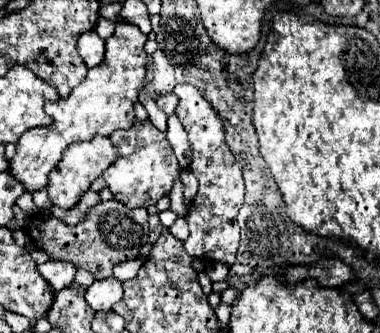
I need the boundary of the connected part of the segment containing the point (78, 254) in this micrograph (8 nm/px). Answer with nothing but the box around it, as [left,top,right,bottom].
[23,200,149,280]

